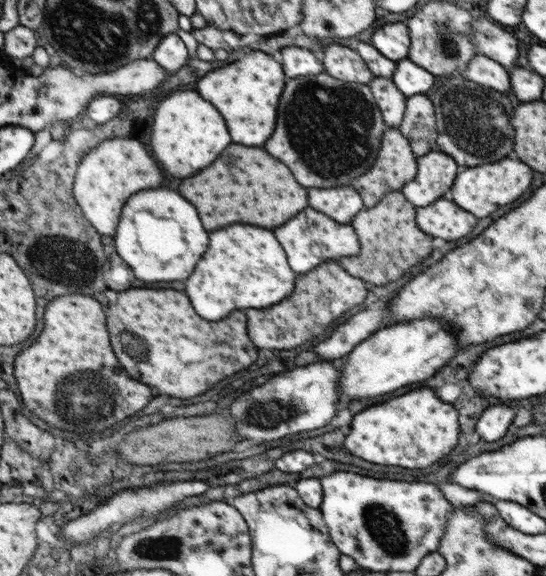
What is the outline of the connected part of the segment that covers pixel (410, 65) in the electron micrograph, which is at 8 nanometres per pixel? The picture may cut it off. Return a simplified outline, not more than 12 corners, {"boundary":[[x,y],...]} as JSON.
{"boundary":[[409,58],[396,61],[391,77],[406,97],[427,95],[435,75]]}

